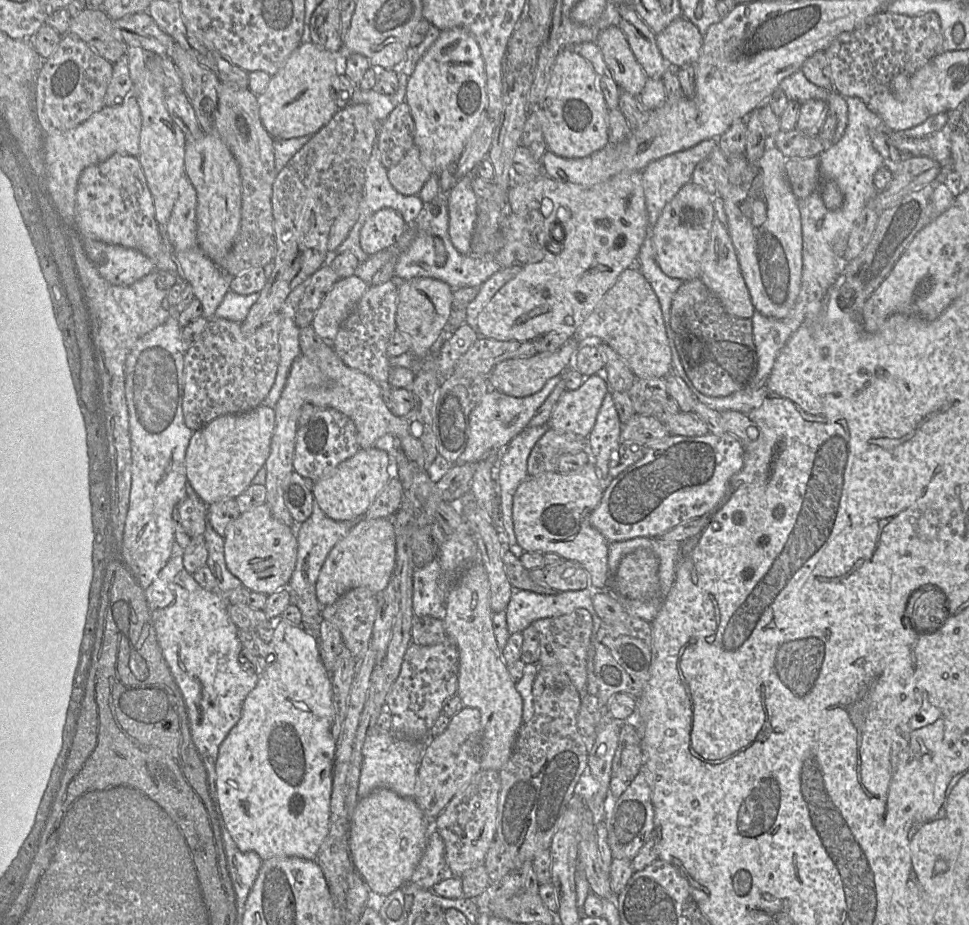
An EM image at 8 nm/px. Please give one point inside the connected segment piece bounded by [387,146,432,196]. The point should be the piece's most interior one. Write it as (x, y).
(408, 177)

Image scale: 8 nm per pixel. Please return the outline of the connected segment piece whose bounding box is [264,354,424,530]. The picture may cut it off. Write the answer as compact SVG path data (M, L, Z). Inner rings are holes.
M304 354L296 357L273 409L275 428L271 439L270 453L264 465L266 469L266 504L277 520L294 530L298 524L285 505L283 490L285 480L294 471L293 459L299 429L298 418L305 404L309 403L317 408L334 408L349 417L356 426L360 449L373 447L379 438L390 434L396 438L399 447L410 461L419 467L424 467L423 446L412 435L408 421L391 412L381 388L372 378L348 367L337 354L336 357L337 359L330 362L313 362Z

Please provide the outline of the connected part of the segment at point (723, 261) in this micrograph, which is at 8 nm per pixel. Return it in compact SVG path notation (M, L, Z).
M716 217L713 221L708 245L703 255L700 280L718 298L729 315L737 318L752 319L756 311L741 274L731 237L727 227Z

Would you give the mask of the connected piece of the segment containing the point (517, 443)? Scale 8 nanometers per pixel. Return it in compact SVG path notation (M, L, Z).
M548 425L527 427L514 437L504 449L497 469L499 485L501 531L505 546L520 558L524 550L519 546L513 526L513 499L518 486L528 477L527 461L536 442L549 429Z

